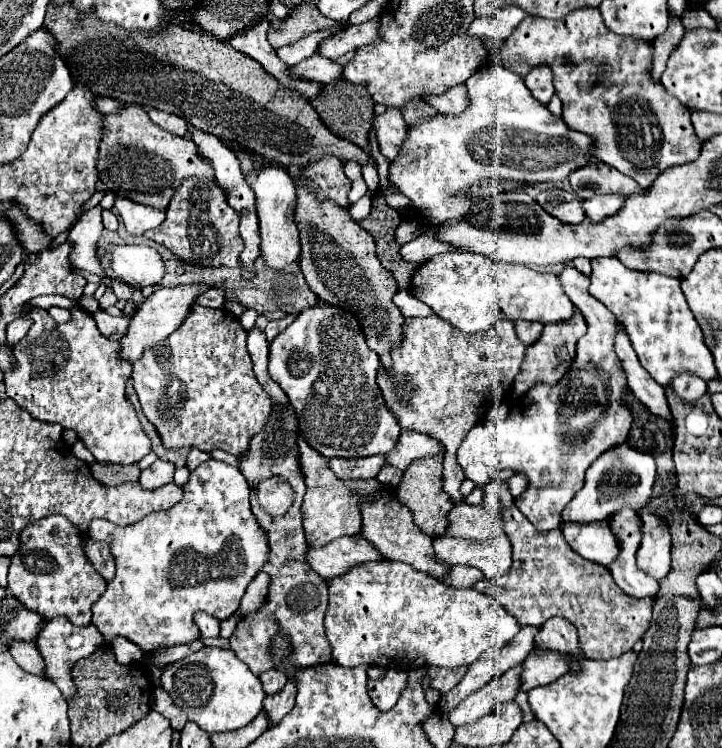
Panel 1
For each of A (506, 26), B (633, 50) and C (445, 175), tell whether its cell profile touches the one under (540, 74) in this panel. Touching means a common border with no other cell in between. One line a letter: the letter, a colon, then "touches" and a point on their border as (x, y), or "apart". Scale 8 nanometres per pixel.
A: apart
B: touches (550, 70)
C: touches (531, 94)

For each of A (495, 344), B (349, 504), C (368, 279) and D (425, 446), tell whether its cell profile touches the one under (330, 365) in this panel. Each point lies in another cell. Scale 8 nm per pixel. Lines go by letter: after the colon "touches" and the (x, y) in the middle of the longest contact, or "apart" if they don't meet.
A: touches (384, 400)
B: touches (313, 448)
C: touches (359, 325)
D: touches (396, 442)

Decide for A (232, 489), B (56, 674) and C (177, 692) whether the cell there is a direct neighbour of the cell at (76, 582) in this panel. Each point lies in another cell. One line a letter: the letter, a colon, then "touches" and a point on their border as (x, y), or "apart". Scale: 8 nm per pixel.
A: touches (96, 601)
B: touches (69, 621)
C: apart

